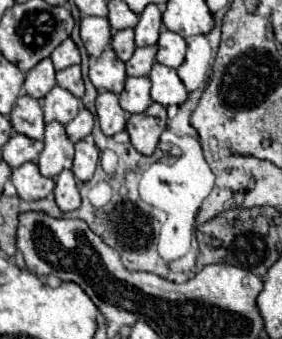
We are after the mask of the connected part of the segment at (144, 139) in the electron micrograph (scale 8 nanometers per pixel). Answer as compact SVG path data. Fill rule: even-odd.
M153 103L145 113L131 115L127 119L125 131L131 137L131 145L139 153L153 155L153 151L159 143L159 135L163 133L165 127L167 127L167 111L163 105Z

